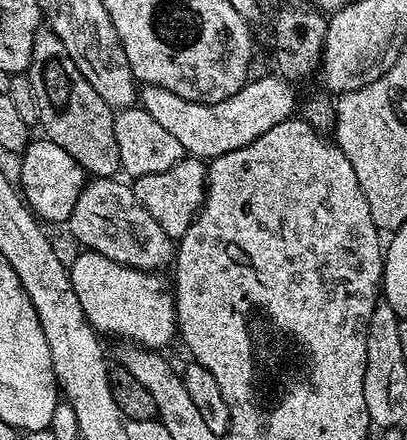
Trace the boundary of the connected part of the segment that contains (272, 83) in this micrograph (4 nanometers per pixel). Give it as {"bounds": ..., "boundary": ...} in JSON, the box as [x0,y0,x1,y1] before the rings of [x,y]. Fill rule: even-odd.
{"bounds":[139,76,297,160],"boundary":[[[280,76],[259,78],[256,82],[255,79],[248,80],[236,94],[229,96],[229,100],[221,100],[210,106],[204,102],[185,100],[160,86],[144,85],[139,92],[139,102],[157,124],[164,126],[180,141],[190,157],[210,160],[253,144],[257,136],[292,117],[297,110],[294,88],[290,81]]]}

